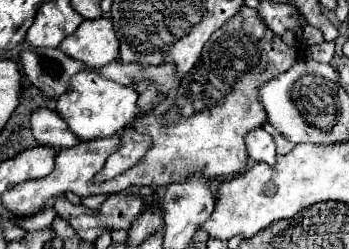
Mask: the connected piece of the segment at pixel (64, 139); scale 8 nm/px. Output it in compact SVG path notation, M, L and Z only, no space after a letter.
M36 109L32 113L32 135L40 145L52 149L68 149L78 145L78 137L70 131L62 117L50 109Z

